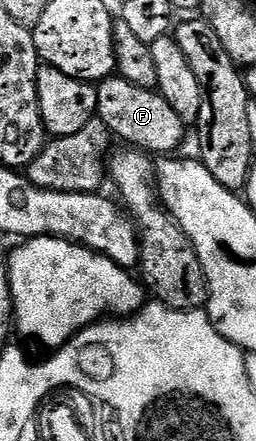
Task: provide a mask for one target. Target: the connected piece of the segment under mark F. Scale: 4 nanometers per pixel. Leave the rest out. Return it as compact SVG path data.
M120 77L102 79L96 88L96 118L105 122L110 136L117 138L118 135L125 142L122 144L157 157L165 157L176 152L173 150L184 141L187 124L181 120L179 113L175 113L175 109L171 109L160 91L139 89L139 85L131 85L131 81Z

